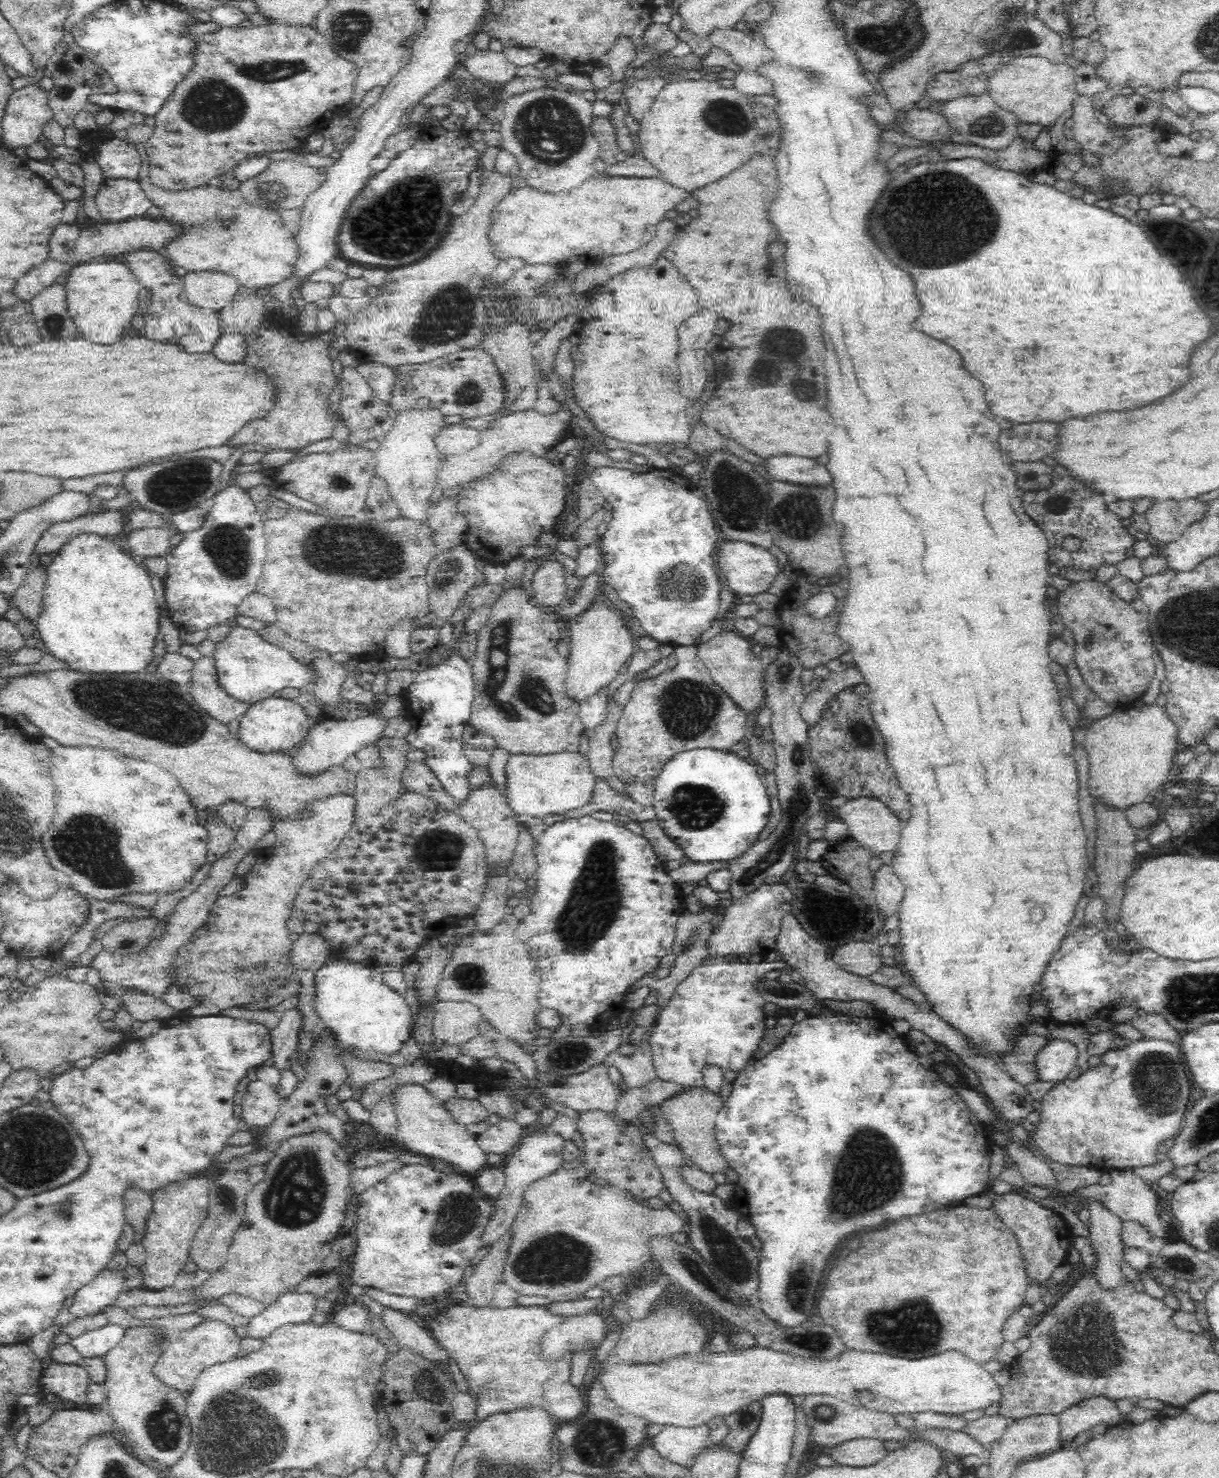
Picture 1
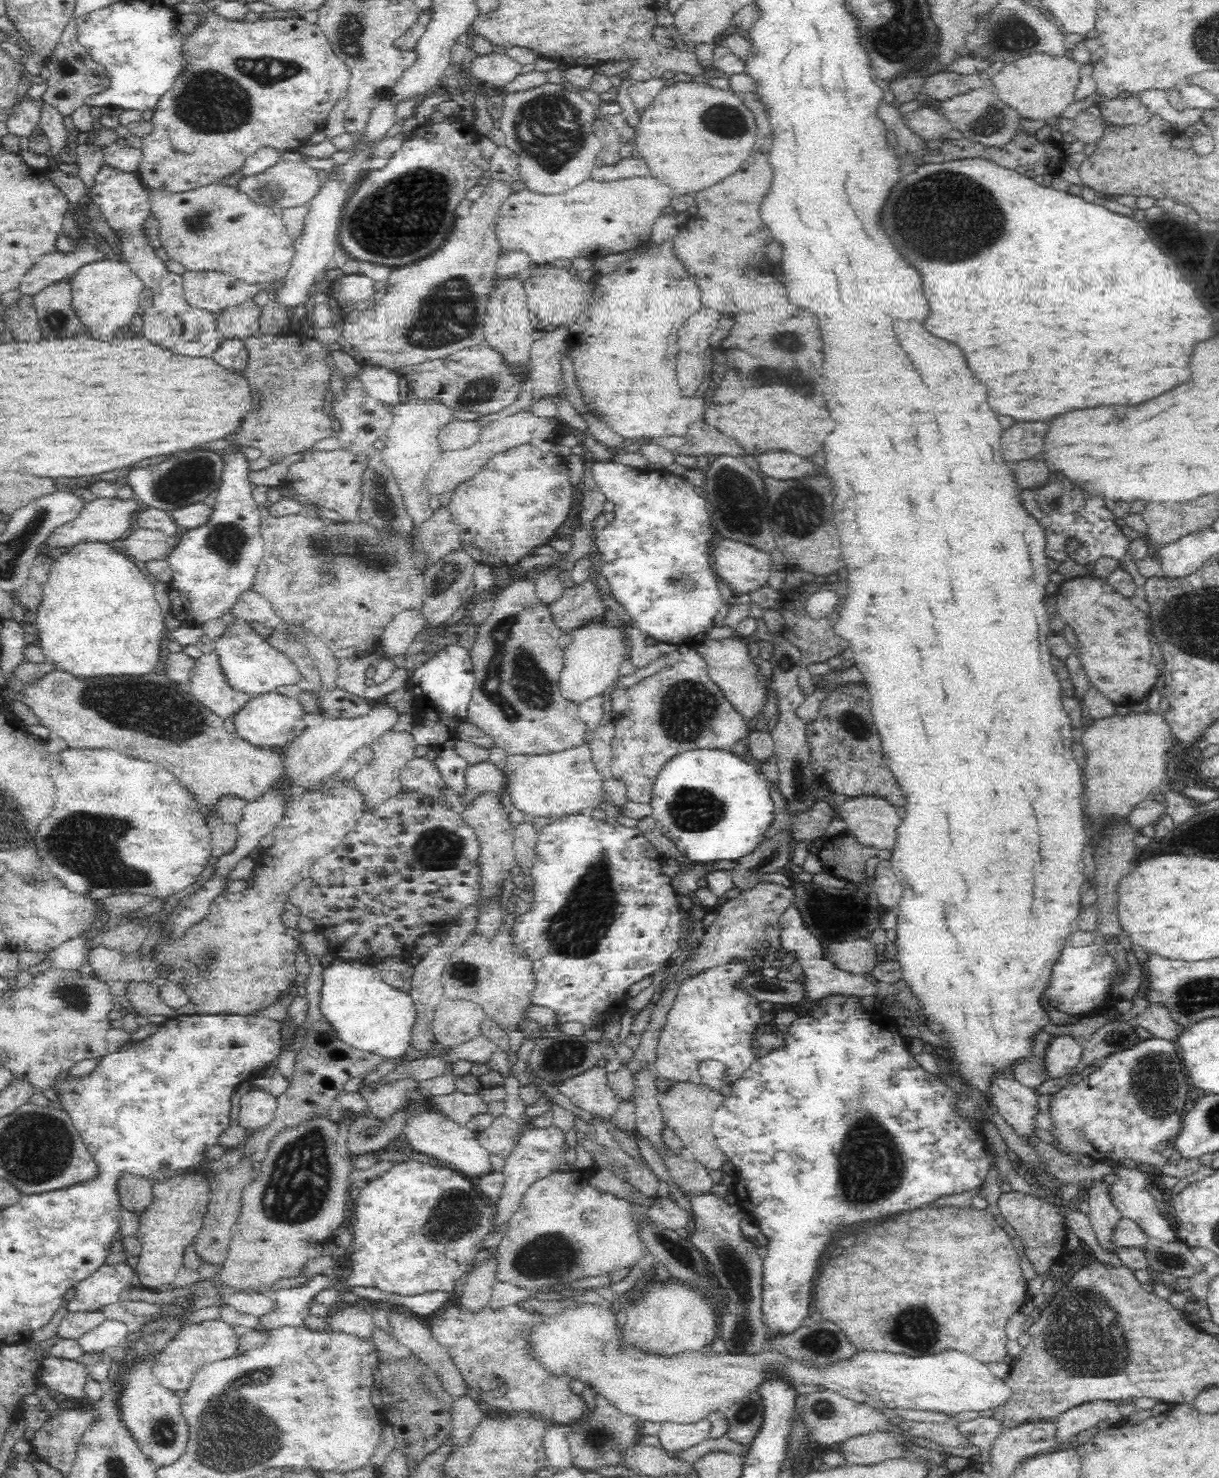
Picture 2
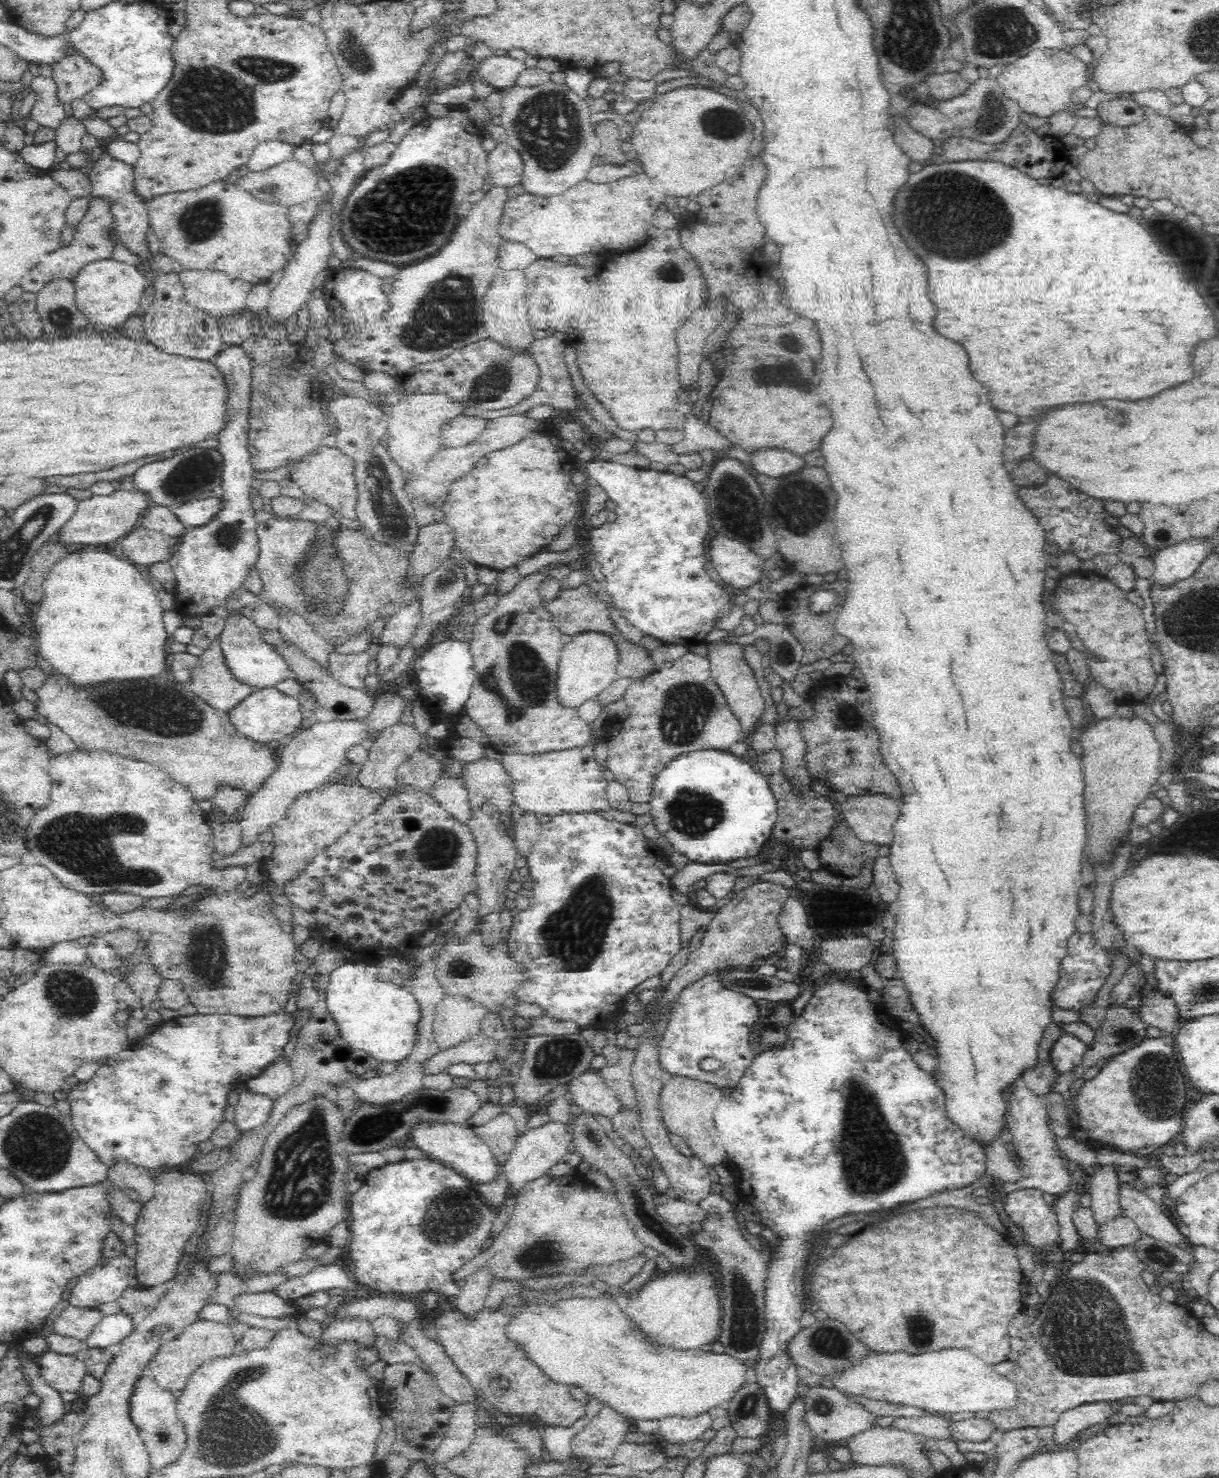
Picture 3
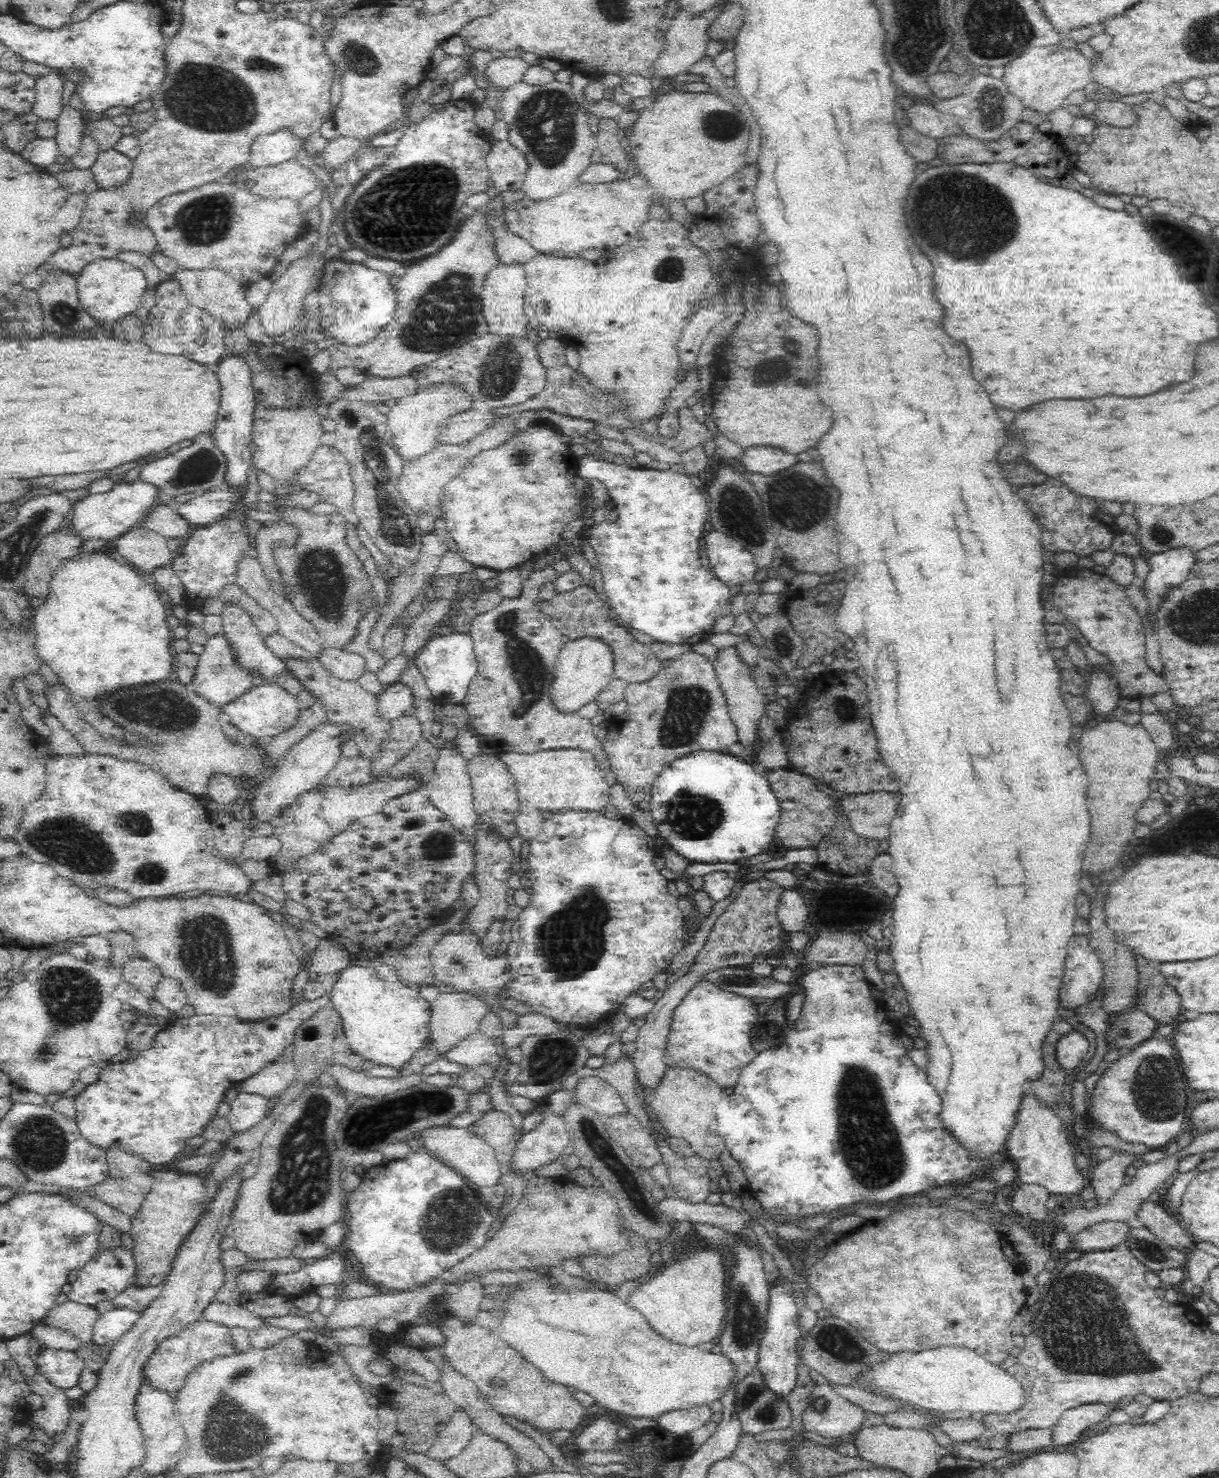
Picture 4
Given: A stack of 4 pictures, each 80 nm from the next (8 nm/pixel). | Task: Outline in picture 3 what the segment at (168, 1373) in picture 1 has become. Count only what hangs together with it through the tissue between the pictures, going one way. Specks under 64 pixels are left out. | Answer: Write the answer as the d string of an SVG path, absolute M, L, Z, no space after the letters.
M199 1320L190 1324L174 1340L166 1342L164 1346L160 1346L160 1350L158 1350L156 1356L152 1357L152 1360L149 1360L146 1372L154 1378L154 1381L158 1384L158 1388L172 1393L176 1392L176 1390L184 1390L188 1378L208 1359L232 1356L238 1350L236 1338L232 1333L230 1325Z

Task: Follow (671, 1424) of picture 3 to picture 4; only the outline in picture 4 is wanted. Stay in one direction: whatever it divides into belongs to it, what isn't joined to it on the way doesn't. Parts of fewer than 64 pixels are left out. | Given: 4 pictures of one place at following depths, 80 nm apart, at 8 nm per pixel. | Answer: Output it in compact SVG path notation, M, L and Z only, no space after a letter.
M704 1403L664 1412L663 1415L657 1416L656 1419L658 1425L664 1427L666 1431L678 1436L688 1436L693 1431L710 1422L711 1418L712 1409L710 1404Z

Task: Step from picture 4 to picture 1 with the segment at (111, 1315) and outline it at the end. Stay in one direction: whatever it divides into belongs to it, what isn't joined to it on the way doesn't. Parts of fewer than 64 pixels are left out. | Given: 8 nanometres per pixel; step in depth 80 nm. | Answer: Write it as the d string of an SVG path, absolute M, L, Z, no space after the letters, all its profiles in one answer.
M106 1324L102 1328L84 1332L72 1339L71 1344L80 1352L82 1357L104 1357L113 1350L124 1337L125 1330L118 1324Z

